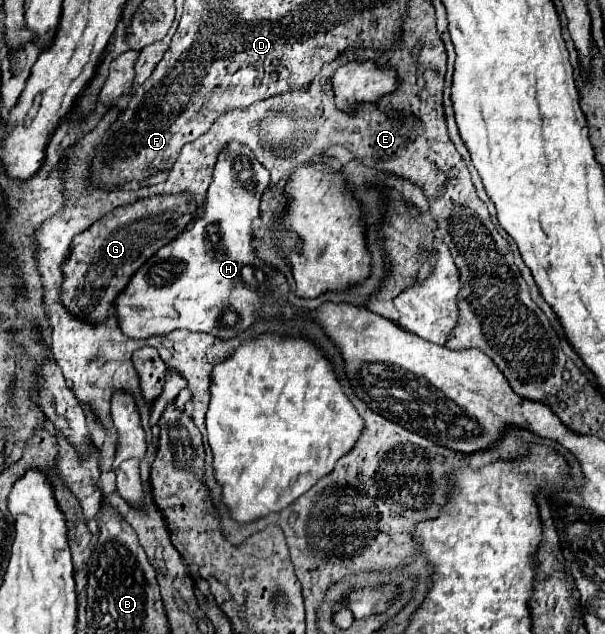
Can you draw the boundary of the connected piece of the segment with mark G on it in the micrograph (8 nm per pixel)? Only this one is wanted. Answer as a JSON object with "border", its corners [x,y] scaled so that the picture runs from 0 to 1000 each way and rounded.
{"border":[[[302,306],[250,309],[180,334],[121,379],[121,401],[107,416],[104,479],[147,508],[174,505],[193,464],[207,457],[230,420],[306,363],[322,341],[326,322]]]}

